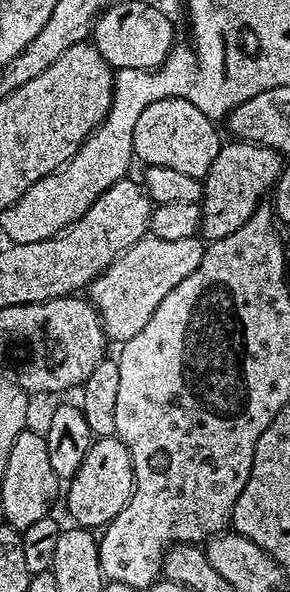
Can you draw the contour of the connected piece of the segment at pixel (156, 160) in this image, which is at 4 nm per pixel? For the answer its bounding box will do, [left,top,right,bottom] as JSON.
[133,99,223,180]

